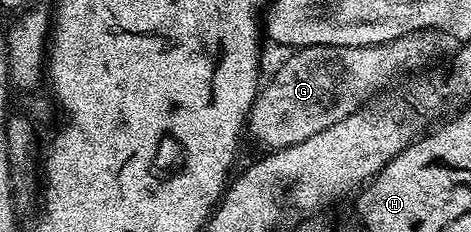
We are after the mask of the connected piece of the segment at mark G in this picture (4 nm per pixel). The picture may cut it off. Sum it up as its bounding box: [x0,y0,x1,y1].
[247,32,437,152]

